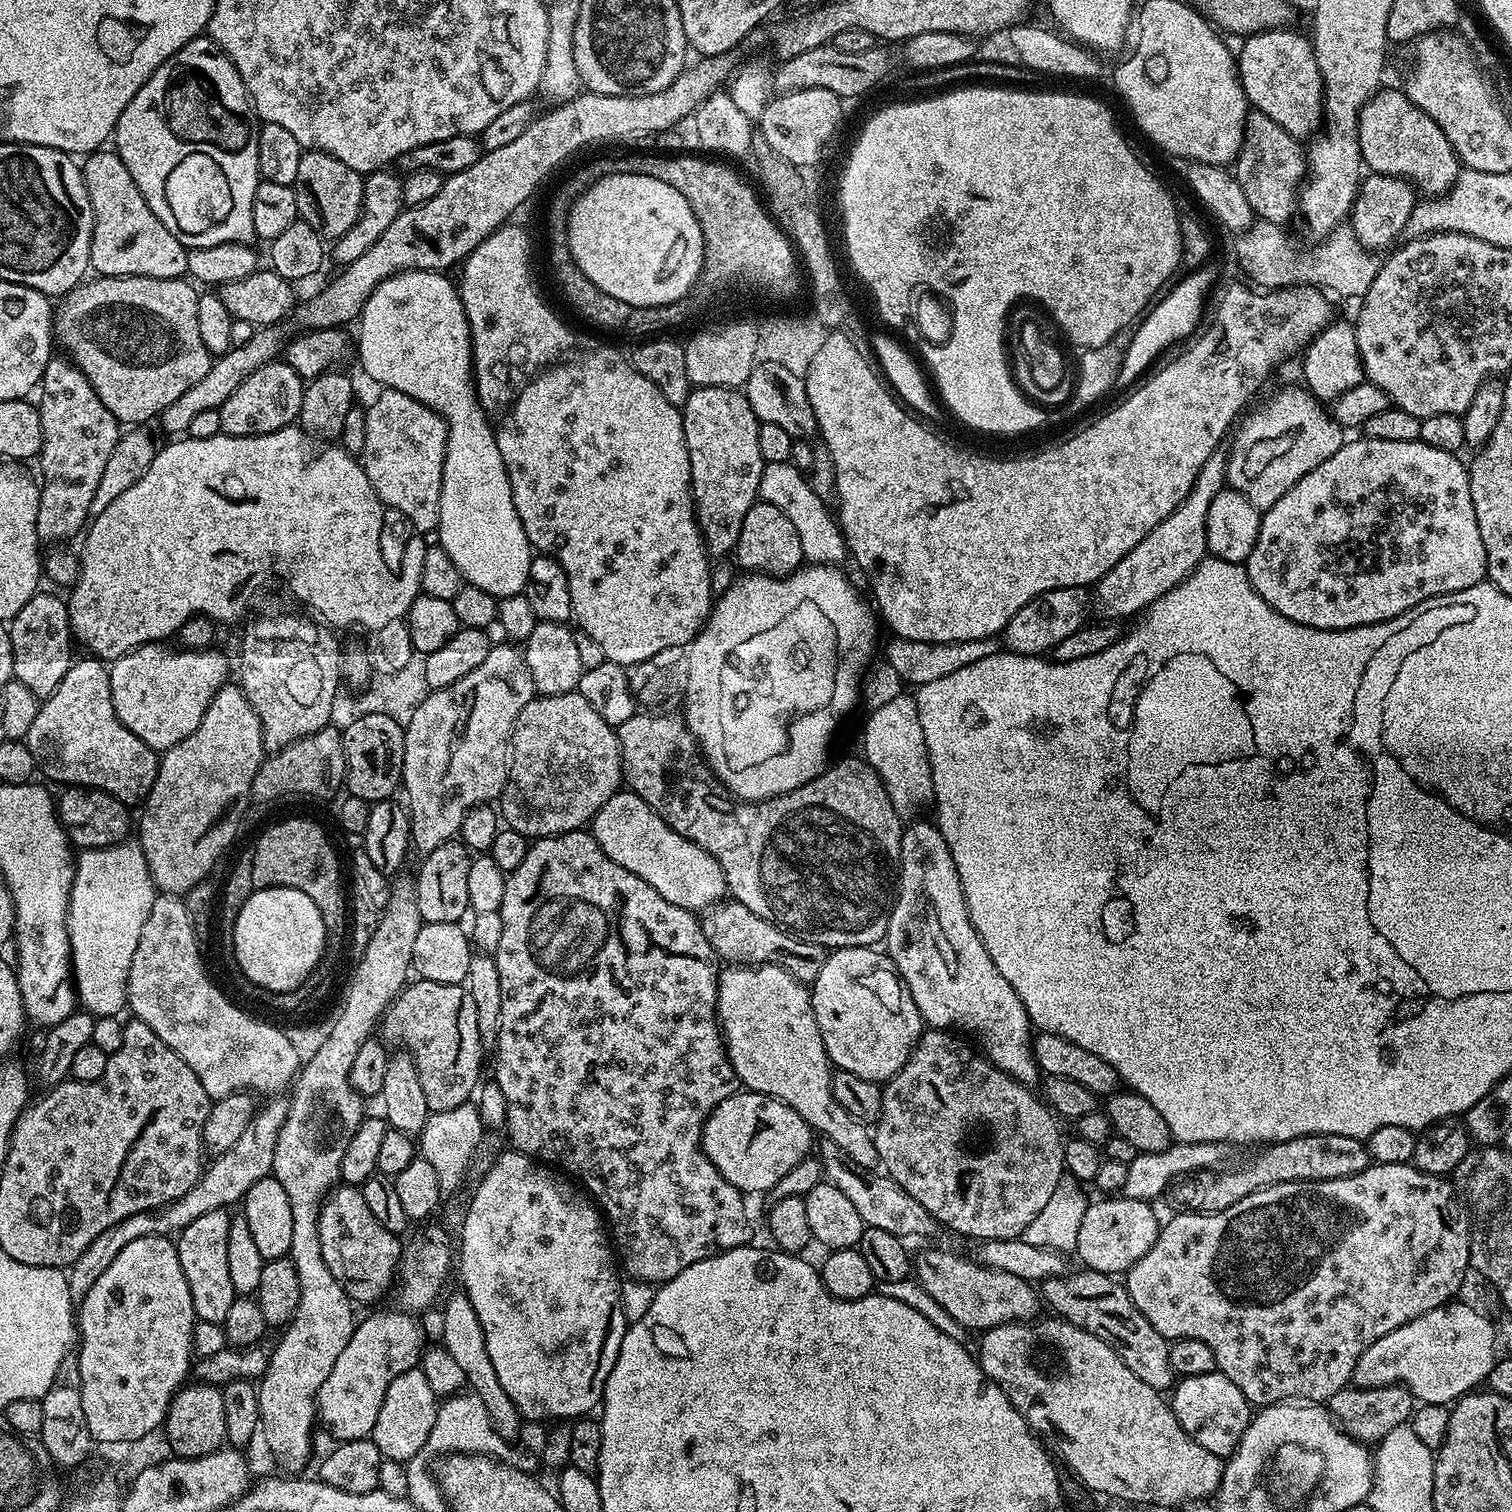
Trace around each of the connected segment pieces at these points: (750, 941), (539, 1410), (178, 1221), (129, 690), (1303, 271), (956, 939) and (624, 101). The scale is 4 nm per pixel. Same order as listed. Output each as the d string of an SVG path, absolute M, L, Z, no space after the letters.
M731 898L713 904L699 917L702 934L706 934L706 942L714 949L721 961L731 962L736 966L755 966L757 964L776 964L785 968L793 978L805 986L811 986L818 978L818 970L826 962L828 952L824 945L785 932L784 929L758 918L746 906Z
M515 1150L507 1151L497 1158L492 1169L481 1180L480 1186L468 1206L468 1214L464 1218L464 1229L460 1232L460 1244L458 1240L458 1272L460 1268L460 1280L464 1283L462 1291L468 1296L470 1305L474 1306L474 1311L478 1314L478 1321L481 1322L482 1331L485 1334L486 1350L490 1361L494 1364L494 1374L498 1378L498 1382L502 1382L502 1390L506 1390L506 1394L510 1394L521 1417L525 1421L564 1420L567 1416L584 1418L591 1413L588 1411L595 1404L597 1407L604 1399L606 1378L610 1378L610 1370L614 1370L614 1362L618 1358L618 1350L622 1346L624 1337L626 1321L624 1303L620 1301L622 1280L621 1277L616 1277L618 1260L614 1255L614 1248L610 1243L605 1221L602 1219L597 1205L571 1179L565 1178L559 1171L553 1170L539 1160L532 1159L531 1156Z
M272 1098L268 1105L261 1107L252 1118L252 1124L246 1126L242 1138L234 1142L227 1152L217 1155L216 1160L207 1165L204 1175L199 1183L195 1184L182 1198L157 1208L154 1212L134 1214L122 1222L118 1222L98 1236L82 1252L79 1258L67 1269L68 1285L73 1301L79 1302L86 1298L86 1294L92 1291L93 1286L100 1283L102 1274L118 1258L118 1254L130 1242L141 1240L147 1236L168 1238L173 1234L179 1234L183 1228L190 1226L194 1218L202 1218L202 1214L210 1214L210 1210L219 1208L231 1209L231 1204L239 1205L243 1201L246 1190L254 1186L262 1178L272 1175L272 1163L274 1162L274 1148L278 1146L278 1134L288 1117L288 1100L284 1098Z
M164 642L143 644L142 647L127 652L125 656L111 661L108 673L110 674L110 698L114 698L114 714L130 730L136 734L146 746L150 746L158 754L163 754L174 747L182 738L190 738L194 730L202 722L206 714L206 706L218 694L218 690L229 683L228 660L222 653L216 652L215 647L199 650L179 650L175 652Z
M1257 219L1235 237L1236 260L1253 285L1264 290L1304 285L1323 286L1329 293L1337 292L1340 296L1356 296L1355 298L1364 297L1366 290L1370 290L1370 282L1374 282L1381 261L1375 260L1372 257L1375 255L1362 247L1351 226L1334 229L1330 235L1316 242L1309 252L1295 248L1284 231L1279 224Z
M920 820L909 828L907 825L900 833L898 891L888 914L886 951L894 962L896 975L904 981L914 1006L918 1006L921 1020L929 1029L955 1030L960 1034L976 1032L979 1047L995 1068L1010 1074L1019 1084L1036 1086L1041 1083L1042 1073L1032 1056L1034 1028L1026 1014L1026 1006L1022 1006L1022 998L1014 994L1014 986L1002 978L998 966L994 966L994 958L986 954L978 930L974 930L950 846L946 846L946 838L942 838L935 823Z
M725 54L697 59L697 64L693 68L692 65L685 67L680 77L670 82L670 86L666 86L666 90L649 96L611 96L584 90L573 100L563 101L553 107L556 108L553 112L548 112L545 116L537 115L532 124L526 126L526 130L522 130L518 138L514 138L514 142L506 142L506 146L498 146L498 150L484 152L478 162L474 162L474 166L447 177L442 190L438 190L438 194L434 194L430 202L405 207L404 211L398 214L398 218L390 222L388 229L382 233L382 238L378 238L378 242L374 242L374 246L370 246L370 250L362 254L362 258L343 265L337 271L340 273L317 296L310 297L305 304L303 301L295 309L295 319L300 319L299 327L311 330L348 326L344 324L350 323L351 320L353 323L359 317L372 291L395 272L412 272L416 268L423 272L439 272L448 270L451 264L459 265L490 233L509 223L515 217L512 215L519 210L520 204L526 203L535 194L536 187L551 174L552 168L558 167L567 156L574 155L579 148L584 148L587 144L600 144L603 140L636 140L647 132L675 129L680 119L692 116L709 95L729 83L730 77L738 68L738 61L736 62L734 57L735 55Z

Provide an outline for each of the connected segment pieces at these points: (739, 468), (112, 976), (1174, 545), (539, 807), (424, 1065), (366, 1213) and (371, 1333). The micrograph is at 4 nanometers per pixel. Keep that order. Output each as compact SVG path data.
M693 387L682 411L686 450L690 454L692 502L696 509L696 521L700 524L700 533L704 535L704 545L708 547L709 557L724 556L727 552L729 555L738 542L746 512L760 495L760 479L765 466L762 450L758 450L758 430L761 423L757 420L747 396L743 391L734 388Z
M125 842L105 848L86 848L75 857L76 873L68 899L68 941L72 951L72 974L74 987L83 1011L93 1016L119 1017L128 1002L128 979L130 962L134 962L134 950L138 950L138 938L142 938L142 926L154 906L158 889L146 866L146 854L139 843Z
M1216 451L1206 458L1202 470L1198 470L1198 478L1194 478L1194 486L1190 486L1190 494L1122 562L1118 562L1107 574L1094 585L1094 608L1105 612L1112 622L1123 621L1123 616L1135 617L1143 613L1162 594L1177 588L1195 568L1209 555L1207 546L1207 514L1210 504L1216 495L1226 487L1228 478L1228 458L1223 451Z
M577 690L558 694L557 696L537 695L526 706L522 706L522 714L518 714L516 719L516 729L512 731L512 742L510 745L510 763L506 773L508 781L504 787L504 792L498 801L498 812L503 823L507 827L518 830L518 834L529 838L539 838L541 836L561 836L567 832L575 832L583 829L585 825L596 817L596 812L606 803L612 795L622 788L622 769L620 767L620 738L615 727L609 725L598 711L587 702L583 694Z
M413 979L385 1009L383 1026L385 1041L401 1040L409 1048L407 1051L416 1063L429 1113L453 1110L473 1099L472 1091L480 1080L480 1067L484 1064L486 1050L478 1034L474 998L470 998L463 984Z
M340 1186L328 1193L320 1211L318 1236L322 1242L322 1258L326 1258L330 1274L338 1278L348 1297L357 1305L382 1299L388 1287L390 1292L402 1263L402 1240L370 1214L370 1206L366 1206L366 1198L359 1187Z
M395 1310L396 1312L376 1312L373 1316L368 1316L365 1320L361 1319L356 1325L356 1329L352 1332L350 1342L346 1342L346 1350L342 1350L342 1354L338 1354L338 1358L334 1362L334 1370L330 1370L330 1375L326 1378L326 1382L322 1382L322 1386L316 1395L316 1410L318 1420L321 1425L325 1424L330 1431L337 1437L337 1441L343 1442L346 1440L363 1440L371 1437L374 1430L374 1422L378 1418L378 1412L382 1410L384 1395L390 1386L390 1382L394 1382L394 1378L398 1378L398 1374L406 1374L406 1370L417 1367L422 1359L422 1353L425 1351L426 1343L424 1344L424 1328L419 1324L417 1317L411 1312L403 1310Z

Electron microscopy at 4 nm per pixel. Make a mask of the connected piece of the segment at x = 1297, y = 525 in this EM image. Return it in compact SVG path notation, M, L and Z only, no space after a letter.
M1386 438L1359 439L1349 439L1340 447L1338 454L1330 454L1322 466L1314 466L1306 478L1294 482L1294 486L1290 486L1290 490L1286 490L1286 494L1282 494L1282 498L1278 498L1278 502L1274 502L1274 506L1267 508L1260 517L1257 542L1246 561L1248 577L1256 593L1274 610L1278 610L1278 614L1290 618L1290 622L1318 630L1344 632L1348 628L1381 624L1390 618L1398 618L1435 596L1445 596L1485 583L1488 574L1486 546L1482 546L1478 518L1474 518L1474 502L1470 498L1470 478L1465 461L1463 464L1457 453L1438 450L1420 439L1410 442L1386 442Z

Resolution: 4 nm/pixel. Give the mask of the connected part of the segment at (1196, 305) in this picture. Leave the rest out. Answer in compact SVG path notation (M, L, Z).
M1207 264L1184 275L1186 276L1180 282L1173 283L1174 288L1164 298L1162 296L1137 323L1134 338L1123 356L1122 366L1119 367L1115 383L1117 387L1128 388L1135 385L1153 367L1152 362L1158 354L1186 337L1189 339L1197 331L1196 326L1202 316L1206 292L1217 282L1218 270L1214 264Z

